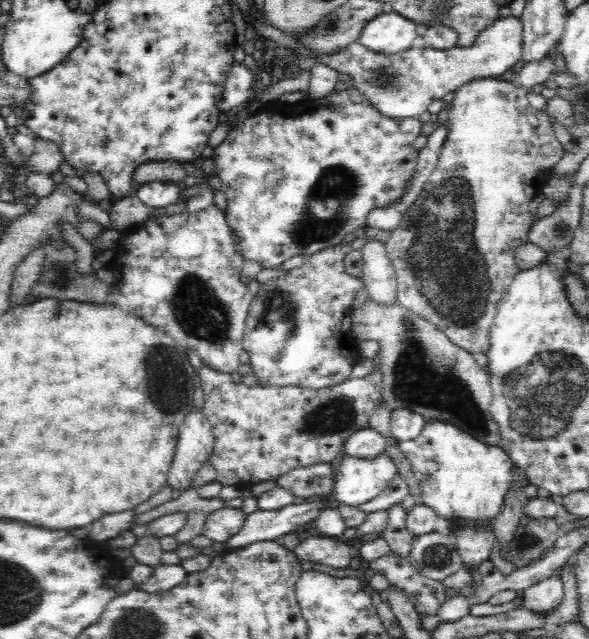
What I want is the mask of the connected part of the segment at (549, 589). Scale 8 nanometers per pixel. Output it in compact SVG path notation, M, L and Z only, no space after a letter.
M552 575L542 583L525 590L523 607L538 613L547 613L556 608L564 596L560 575Z

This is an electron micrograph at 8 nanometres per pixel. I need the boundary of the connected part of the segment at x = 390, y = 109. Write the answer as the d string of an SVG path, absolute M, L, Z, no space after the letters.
M512 15L508 18L499 18L488 26L471 48L423 49L422 38L417 37L412 46L397 57L387 57L369 50L357 41L338 54L315 58L309 51L296 45L296 41L290 43L287 38L285 40L286 49L299 50L298 57L302 57L301 70L311 68L316 62L323 62L337 70L338 74L348 76L352 81L352 88L362 94L380 117L414 119L427 112L432 102L441 100L448 92L454 92L462 83L468 83L475 78L498 77L506 70L510 70L514 64L518 64L522 58L523 35L522 19Z

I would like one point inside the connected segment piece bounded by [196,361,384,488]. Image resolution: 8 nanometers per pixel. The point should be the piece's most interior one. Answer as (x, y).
(260, 432)

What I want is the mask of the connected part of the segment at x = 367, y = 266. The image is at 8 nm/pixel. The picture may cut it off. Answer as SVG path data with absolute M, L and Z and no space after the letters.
M365 237L364 246L359 249L362 265L362 282L374 301L393 303L397 285L396 273L385 250L385 243Z

